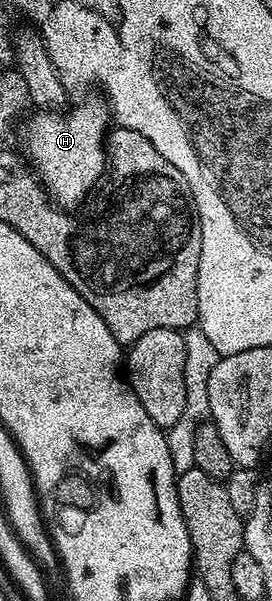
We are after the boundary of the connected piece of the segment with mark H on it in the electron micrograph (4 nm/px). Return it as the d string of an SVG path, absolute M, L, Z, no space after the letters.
M100 97L84 99L77 107L70 107L63 113L54 109L37 110L24 131L24 151L32 162L31 170L43 183L48 198L57 207L76 209L89 198L88 190L105 178L110 112L107 102Z

